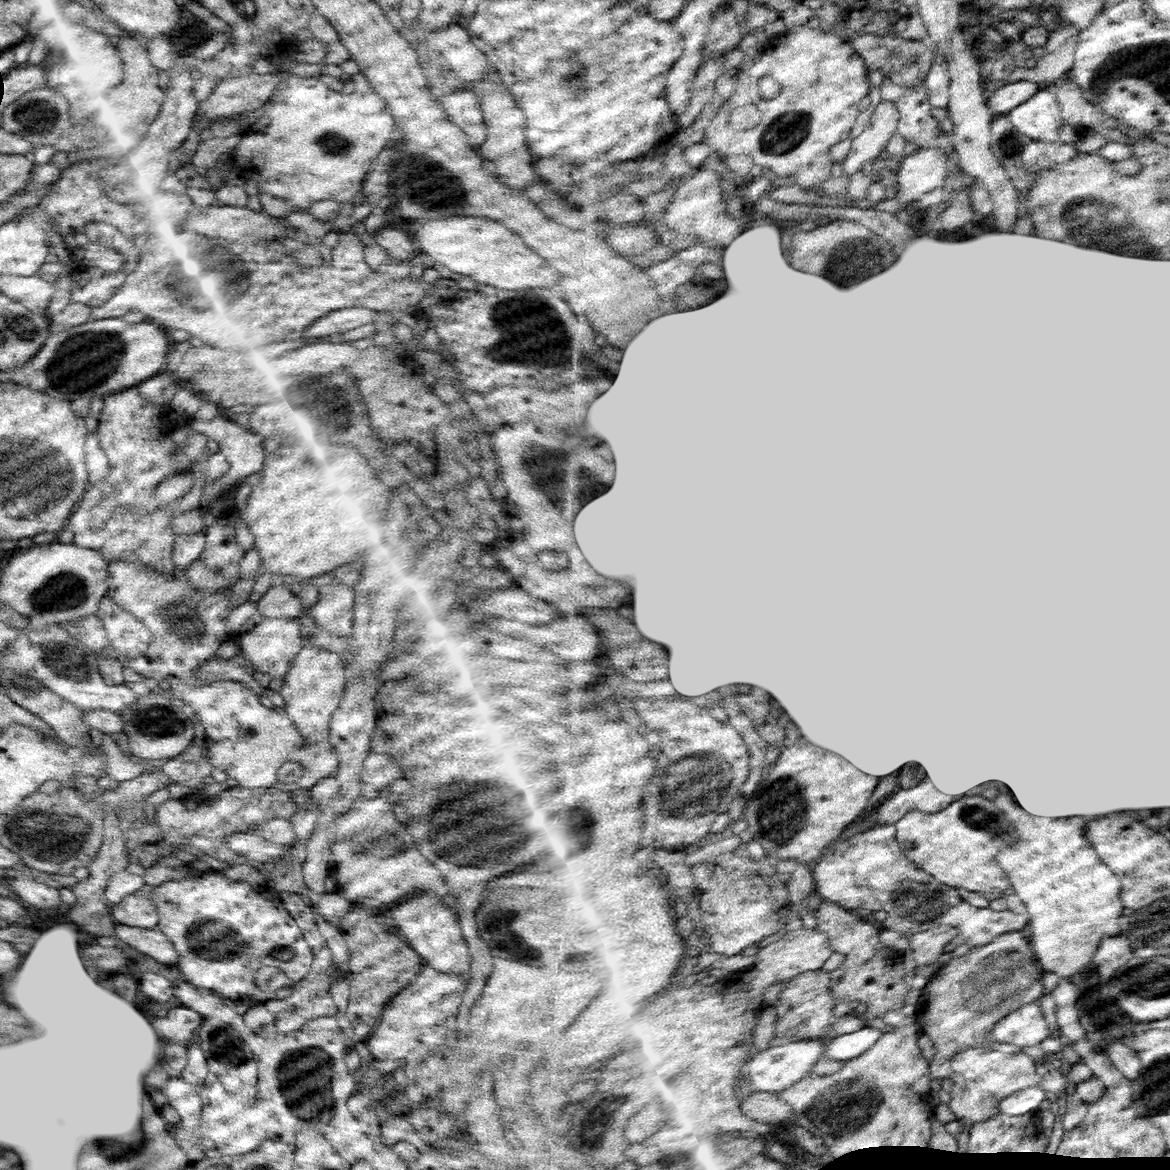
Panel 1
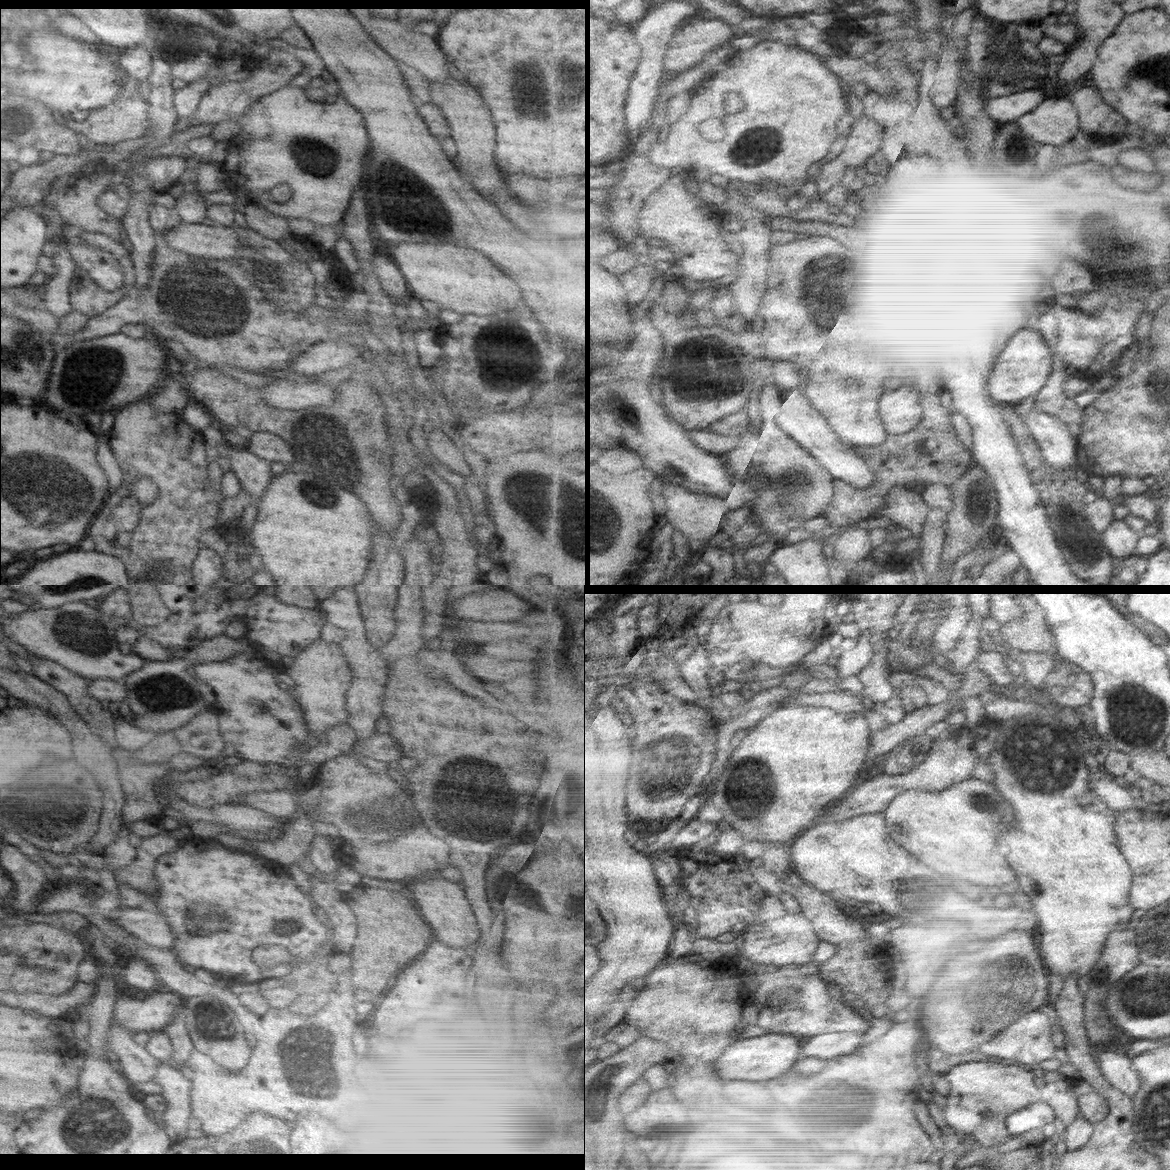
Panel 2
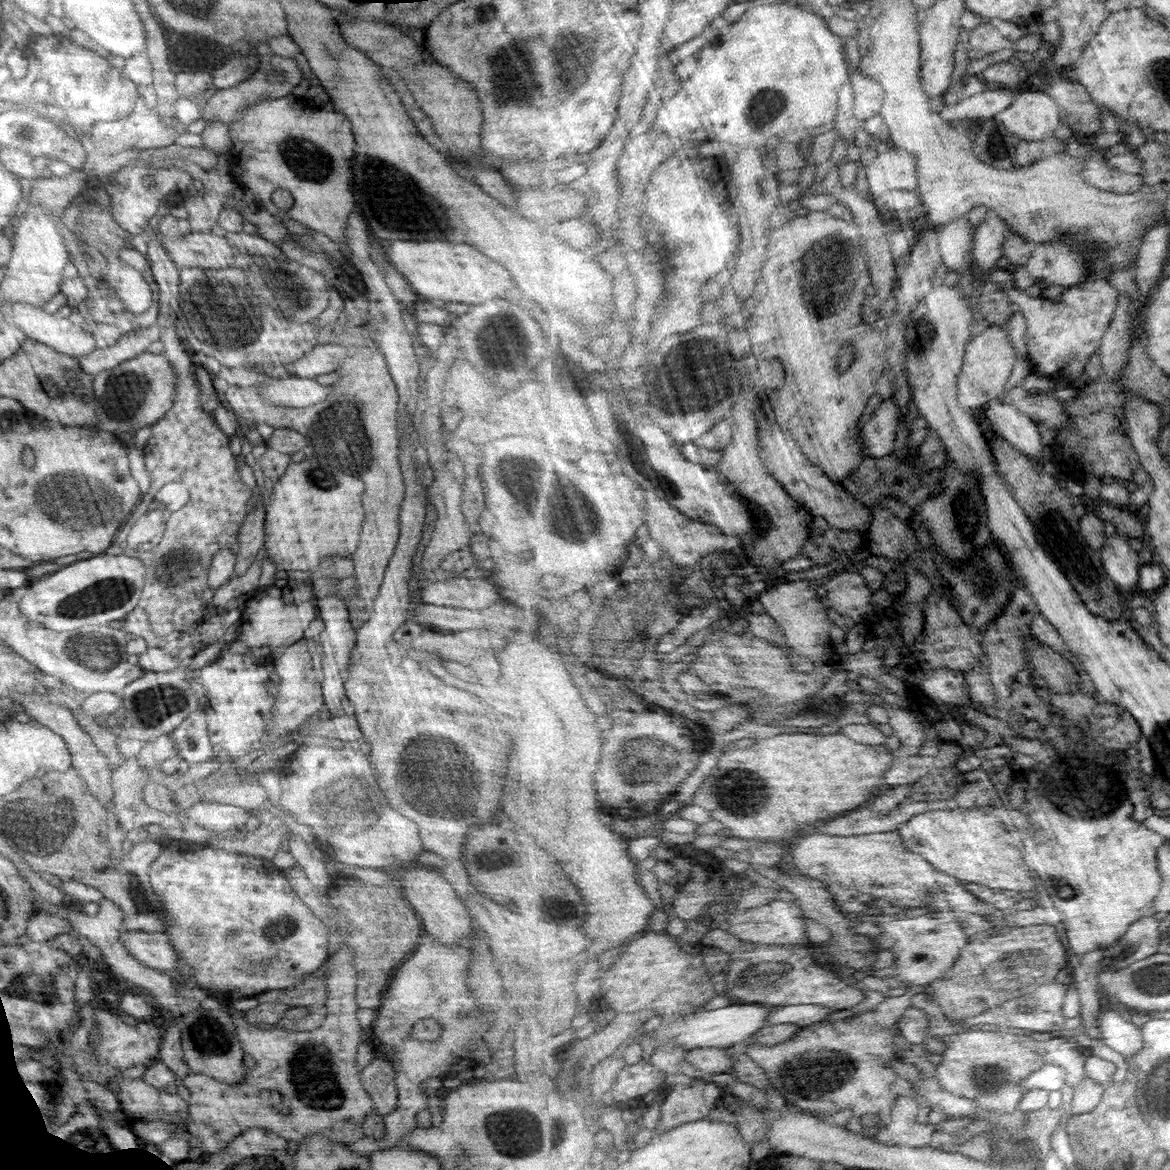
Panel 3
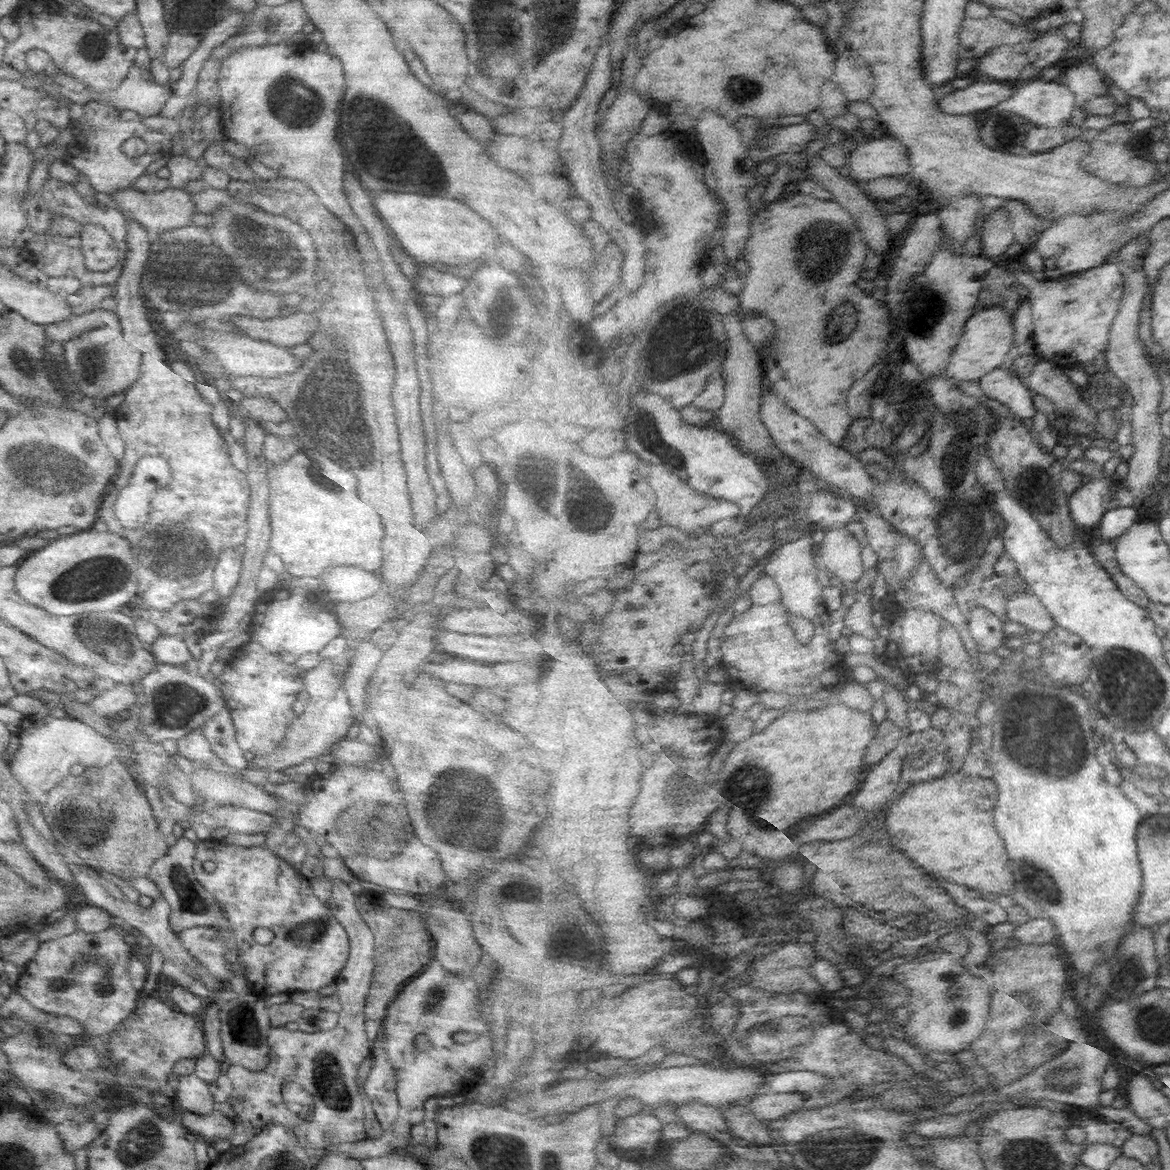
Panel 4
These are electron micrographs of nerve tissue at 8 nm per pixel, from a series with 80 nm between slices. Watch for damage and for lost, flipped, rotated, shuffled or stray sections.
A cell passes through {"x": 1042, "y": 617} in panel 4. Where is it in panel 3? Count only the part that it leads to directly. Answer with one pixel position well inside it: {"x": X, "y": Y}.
{"x": 1058, "y": 674}

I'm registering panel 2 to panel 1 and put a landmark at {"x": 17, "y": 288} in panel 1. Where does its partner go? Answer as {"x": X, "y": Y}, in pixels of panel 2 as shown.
{"x": 15, "y": 300}

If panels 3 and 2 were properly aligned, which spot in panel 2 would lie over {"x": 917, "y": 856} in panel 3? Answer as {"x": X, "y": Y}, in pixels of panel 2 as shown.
{"x": 899, "y": 845}

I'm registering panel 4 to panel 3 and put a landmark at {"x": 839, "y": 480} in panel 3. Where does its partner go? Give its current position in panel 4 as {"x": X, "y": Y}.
{"x": 834, "y": 438}

